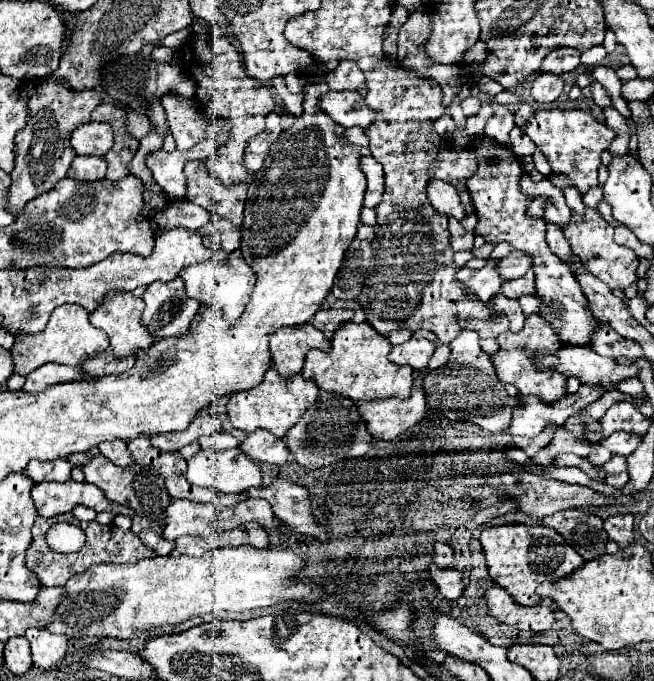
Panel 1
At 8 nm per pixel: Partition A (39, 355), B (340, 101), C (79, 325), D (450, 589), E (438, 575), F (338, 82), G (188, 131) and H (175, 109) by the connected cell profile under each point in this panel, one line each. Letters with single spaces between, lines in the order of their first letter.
A C
B
D E
F
G H

